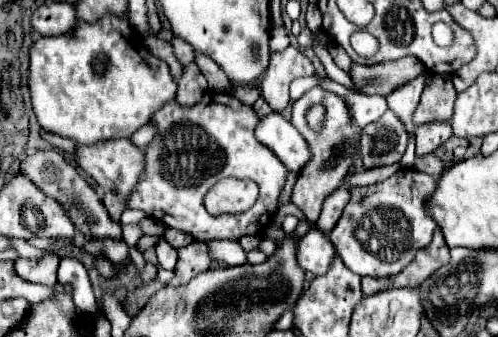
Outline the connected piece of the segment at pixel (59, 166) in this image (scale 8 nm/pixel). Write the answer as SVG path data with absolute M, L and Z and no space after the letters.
M37 150L35 154L27 156L21 160L21 166L19 166L19 172L23 176L29 176L29 180L33 180L33 184L45 192L49 198L57 200L65 214L69 216L69 220L73 222L75 230L79 230L85 238L89 240L121 240L121 226L119 224L113 224L109 220L109 214L103 206L103 202L97 198L97 192L85 182L85 178L71 166L65 162L63 154L59 150Z

